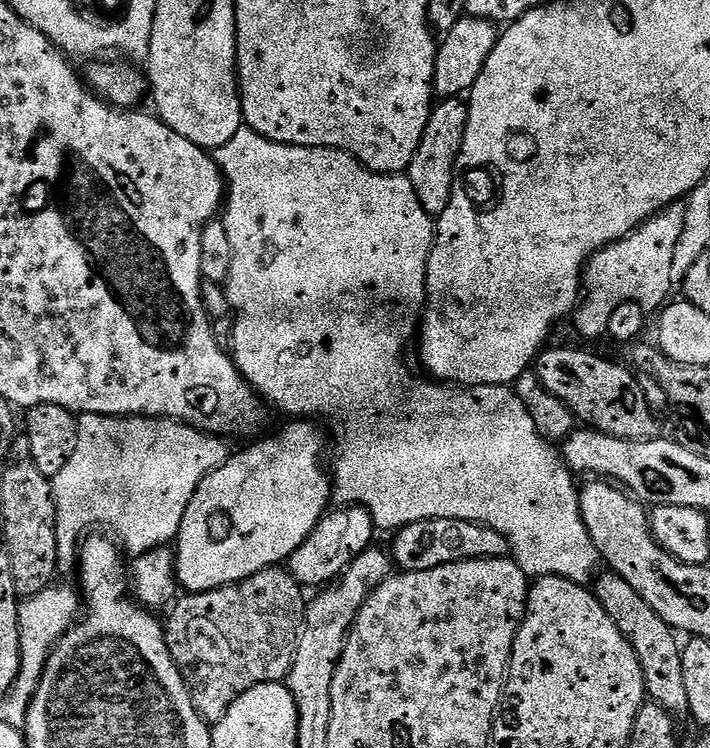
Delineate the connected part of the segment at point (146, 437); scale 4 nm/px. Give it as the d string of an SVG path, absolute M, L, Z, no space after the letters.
M86 412L77 419L76 425L78 442L74 446L74 454L70 454L70 462L66 462L52 480L52 493L56 499L59 571L64 573L77 567L82 541L93 531L92 524L109 524L124 539L125 549L128 547L136 556L148 552L130 568L130 586L134 596L136 592L135 599L148 610L167 609L178 596L176 554L171 547L160 547L171 545L180 535L190 498L194 498L201 482L213 470L228 461L230 449L221 437L209 436L207 432L200 432L185 423L173 426L164 418L99 416Z

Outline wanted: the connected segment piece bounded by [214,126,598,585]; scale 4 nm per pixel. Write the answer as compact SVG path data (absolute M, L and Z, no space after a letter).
M241 126L238 134L234 134L230 142L226 142L226 146L215 149L214 159L226 181L226 207L223 209L222 219L226 234L230 234L230 247L234 250L234 266L231 267L226 285L228 301L232 304L234 313L230 337L231 355L237 368L257 393L268 402L280 400L280 408L288 418L325 416L332 423L332 432L336 435L335 503L340 506L367 508L380 530L399 530L408 524L430 518L454 518L482 524L485 528L498 530L498 534L508 539L511 559L515 560L516 565L529 578L562 576L575 584L587 585L597 571L598 557L594 542L582 522L578 484L572 481L573 473L564 463L557 445L540 433L515 390L502 384L478 386L469 390L463 386L445 386L440 382L431 382L432 384L421 386L420 400L400 400L397 404L384 404L384 392L395 390L396 379L400 376L400 359L403 358L408 343L411 340L413 343L422 320L428 286L428 259L432 253L432 243L436 241L433 217L428 215L422 202L418 202L418 194L407 175L371 172L349 152L339 152L337 148L303 148L293 144L279 144L247 126Z

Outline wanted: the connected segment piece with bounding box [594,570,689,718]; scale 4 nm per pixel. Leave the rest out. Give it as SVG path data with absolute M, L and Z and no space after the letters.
M611 570L602 572L594 580L596 597L598 602L602 602L606 614L614 618L618 630L622 630L630 646L634 646L634 654L638 654L638 662L642 666L647 699L657 704L659 708L666 709L669 716L673 718L687 717L688 699L686 681L682 679L682 654L680 653L682 644L677 633L652 609L650 602L646 602L646 598L642 598L642 594L638 594L638 590L630 586L630 582L626 582L626 578Z

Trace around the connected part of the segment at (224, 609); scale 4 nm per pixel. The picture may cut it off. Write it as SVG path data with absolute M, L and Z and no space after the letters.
M277 566L274 568L263 568L258 574L254 574L245 580L240 580L236 584L224 584L221 588L215 588L209 592L190 592L181 595L171 605L170 611L167 613L167 615L169 614L168 624L166 620L166 623L163 625L164 641L168 643L170 654L176 659L176 663L180 665L180 673L184 676L185 682L188 683L188 689L198 714L202 719L208 721L209 725L214 726L217 724L226 714L226 710L230 710L230 706L234 706L234 702L238 702L238 698L242 698L242 694L246 694L246 690L254 690L254 686L259 684L279 684L287 681L290 674L290 666L294 662L294 654L296 653L296 647L300 641L300 634L306 619L304 592L305 589L294 579L287 567Z

